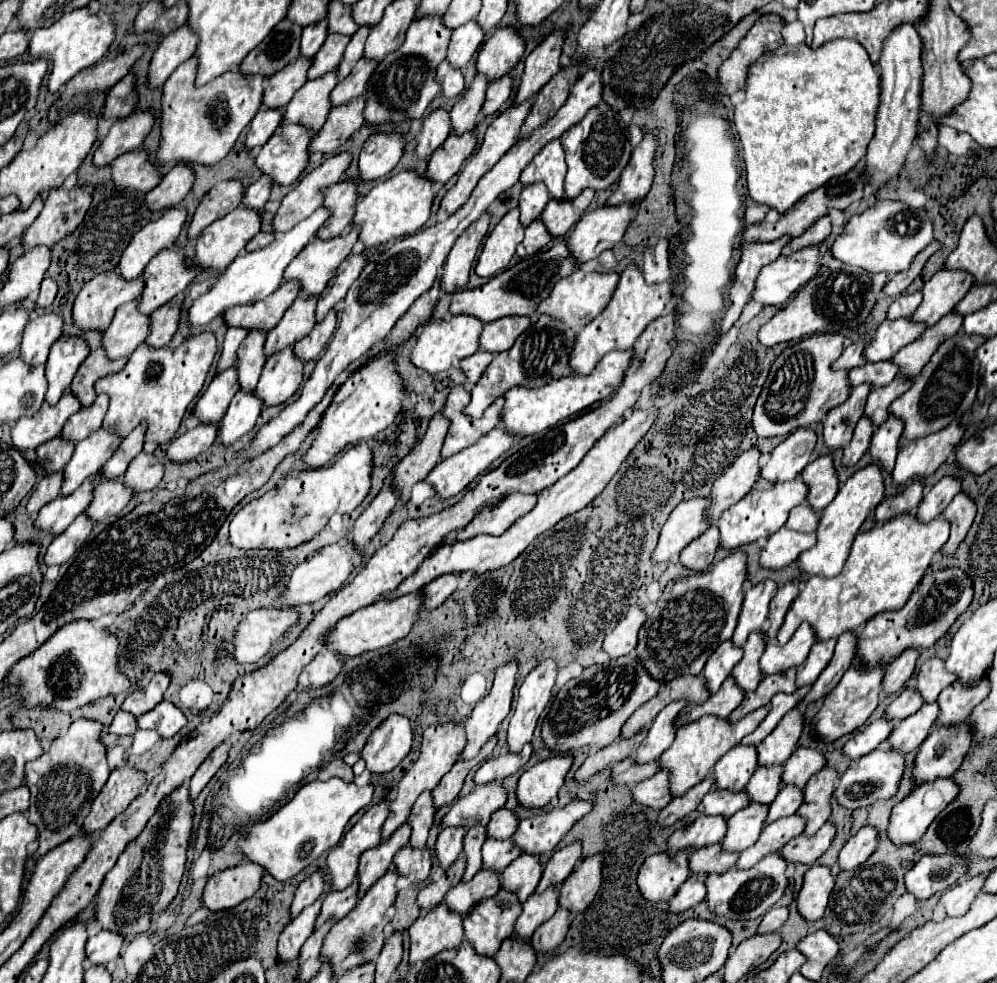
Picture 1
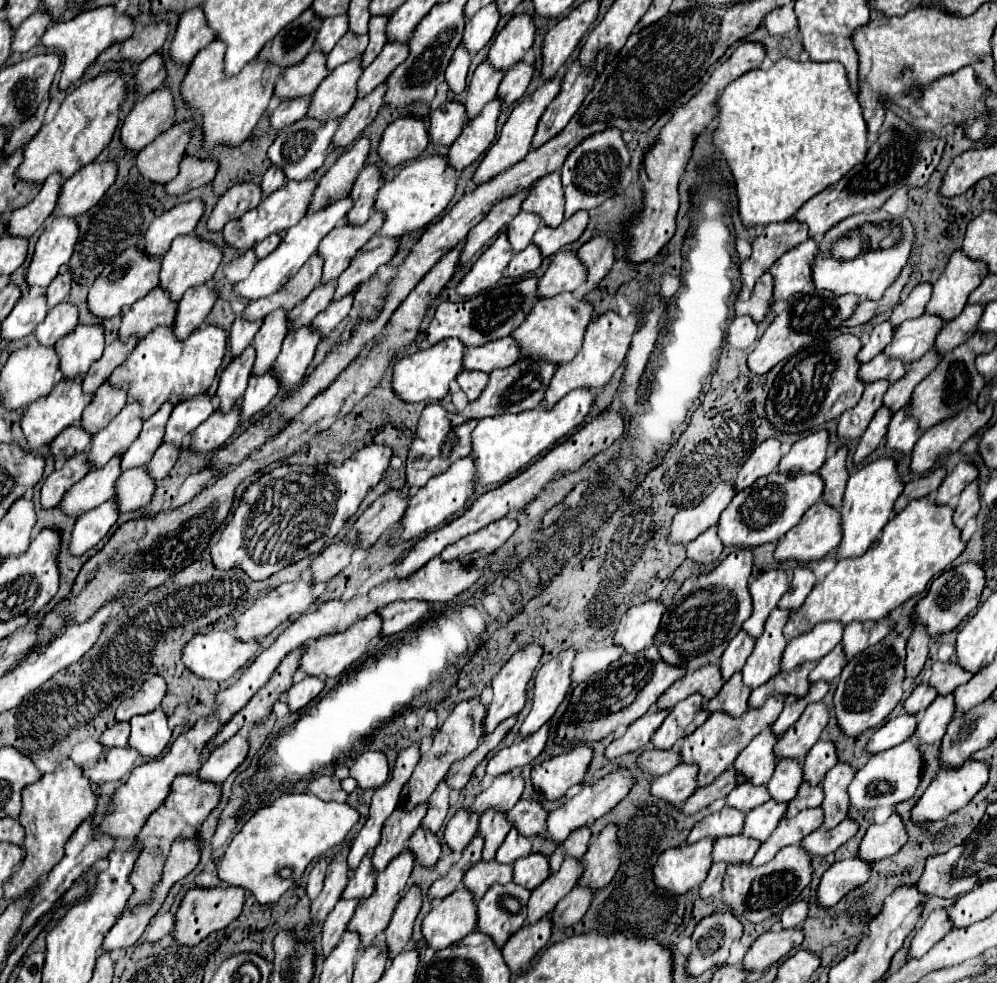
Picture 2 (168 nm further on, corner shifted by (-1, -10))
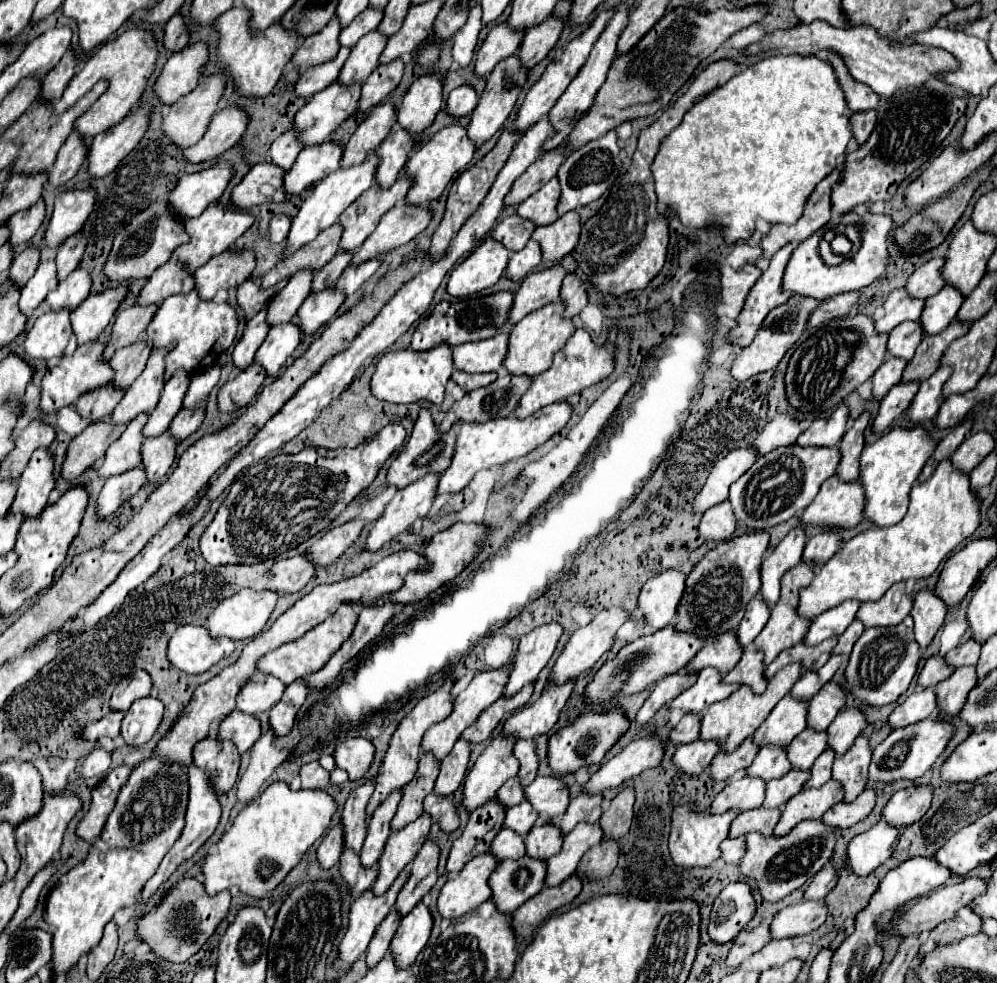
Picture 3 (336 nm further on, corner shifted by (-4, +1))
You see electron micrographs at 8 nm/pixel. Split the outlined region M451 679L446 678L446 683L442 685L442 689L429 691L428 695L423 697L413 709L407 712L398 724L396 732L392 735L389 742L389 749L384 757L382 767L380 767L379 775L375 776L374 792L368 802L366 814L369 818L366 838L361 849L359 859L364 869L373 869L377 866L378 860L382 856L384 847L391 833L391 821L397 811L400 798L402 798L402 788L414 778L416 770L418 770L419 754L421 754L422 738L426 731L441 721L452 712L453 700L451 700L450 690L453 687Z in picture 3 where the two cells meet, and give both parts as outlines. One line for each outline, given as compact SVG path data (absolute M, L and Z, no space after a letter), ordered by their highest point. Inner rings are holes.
M446 678L446 683L442 685L442 689L438 689L438 691L434 691L434 693L433 689L430 690L428 695L423 697L423 699L399 721L396 732L392 735L392 739L390 739L390 747L385 754L384 762L381 765L382 767L379 769L379 775L375 776L374 779L374 792L366 808L368 818L372 817L372 814L375 813L379 805L382 804L383 801L387 801L388 797L394 793L394 791L401 791L404 785L407 785L407 783L414 778L414 774L416 774L416 770L418 770L418 760L419 754L421 754L421 744L424 734L426 734L426 731L428 731L432 725L448 717L450 712L452 712L453 700L451 700L450 697L450 690L453 687L453 683L451 679Z
M394 791L369 818L366 838L359 856L364 869L373 869L374 866L377 866L384 847L393 833L391 821L397 811L400 798L402 798L402 792Z

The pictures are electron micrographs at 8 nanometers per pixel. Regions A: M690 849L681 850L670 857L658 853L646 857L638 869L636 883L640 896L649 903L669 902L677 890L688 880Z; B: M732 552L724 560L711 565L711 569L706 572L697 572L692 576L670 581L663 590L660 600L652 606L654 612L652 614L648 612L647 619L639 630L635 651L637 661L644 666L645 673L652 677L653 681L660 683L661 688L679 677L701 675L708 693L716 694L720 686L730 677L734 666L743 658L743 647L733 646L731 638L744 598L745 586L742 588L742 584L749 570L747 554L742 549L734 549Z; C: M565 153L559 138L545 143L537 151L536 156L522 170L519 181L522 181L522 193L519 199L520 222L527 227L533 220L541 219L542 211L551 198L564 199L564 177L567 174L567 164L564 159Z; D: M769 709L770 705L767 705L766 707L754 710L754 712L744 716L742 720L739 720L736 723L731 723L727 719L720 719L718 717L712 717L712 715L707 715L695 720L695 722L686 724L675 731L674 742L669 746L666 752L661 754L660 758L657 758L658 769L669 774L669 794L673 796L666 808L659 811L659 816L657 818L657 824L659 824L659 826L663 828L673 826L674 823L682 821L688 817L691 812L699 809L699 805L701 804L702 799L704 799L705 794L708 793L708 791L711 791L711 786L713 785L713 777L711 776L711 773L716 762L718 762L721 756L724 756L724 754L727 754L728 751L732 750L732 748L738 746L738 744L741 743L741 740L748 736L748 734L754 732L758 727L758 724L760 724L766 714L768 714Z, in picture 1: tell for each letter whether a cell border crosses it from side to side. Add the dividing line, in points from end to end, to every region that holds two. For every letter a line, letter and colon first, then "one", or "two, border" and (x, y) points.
A: one
B: two, border (730, 640), (724, 641), (707, 658), (701, 674)
C: two, border (524, 186), (527, 183), (542, 182), (551, 197)
D: two, border (710, 775), (681, 796), (672, 797)

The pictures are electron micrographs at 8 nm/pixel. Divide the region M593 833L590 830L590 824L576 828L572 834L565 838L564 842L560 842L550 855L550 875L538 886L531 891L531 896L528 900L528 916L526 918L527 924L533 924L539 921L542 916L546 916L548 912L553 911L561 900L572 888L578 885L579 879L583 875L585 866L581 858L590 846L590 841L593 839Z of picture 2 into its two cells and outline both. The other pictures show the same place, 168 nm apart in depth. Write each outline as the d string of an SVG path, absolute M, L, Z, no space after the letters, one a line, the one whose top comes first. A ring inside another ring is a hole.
M590 824L576 828L572 834L565 838L564 842L560 842L550 855L550 873L558 872L561 867L564 856L572 856L575 859L581 859L590 846L593 839L593 833L590 830Z
M564 856L558 872L550 873L538 888L531 891L526 923L533 924L542 916L546 916L548 912L553 911L558 900L561 900L574 886L578 885L584 870L585 866L581 859Z

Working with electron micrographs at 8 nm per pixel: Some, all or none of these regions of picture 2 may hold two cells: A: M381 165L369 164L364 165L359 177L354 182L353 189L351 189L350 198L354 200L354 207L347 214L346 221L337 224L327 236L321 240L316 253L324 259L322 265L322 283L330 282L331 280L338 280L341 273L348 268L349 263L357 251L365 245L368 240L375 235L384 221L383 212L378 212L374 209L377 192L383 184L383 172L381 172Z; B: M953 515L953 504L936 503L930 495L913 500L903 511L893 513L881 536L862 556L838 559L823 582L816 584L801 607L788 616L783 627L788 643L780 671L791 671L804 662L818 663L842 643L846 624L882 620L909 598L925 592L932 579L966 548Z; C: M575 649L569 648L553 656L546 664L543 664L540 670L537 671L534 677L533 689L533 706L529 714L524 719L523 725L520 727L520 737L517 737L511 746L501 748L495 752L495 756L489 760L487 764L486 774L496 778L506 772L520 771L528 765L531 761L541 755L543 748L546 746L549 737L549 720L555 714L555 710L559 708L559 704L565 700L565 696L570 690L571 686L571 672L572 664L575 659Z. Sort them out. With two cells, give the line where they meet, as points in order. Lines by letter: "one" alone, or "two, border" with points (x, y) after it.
A: two, border (374, 209), (363, 223), (358, 224), (346, 221)
B: two, border (845, 624), (836, 619), (820, 621), (807, 631), (788, 641)
C: two, border (548, 721), (534, 731), (520, 737)

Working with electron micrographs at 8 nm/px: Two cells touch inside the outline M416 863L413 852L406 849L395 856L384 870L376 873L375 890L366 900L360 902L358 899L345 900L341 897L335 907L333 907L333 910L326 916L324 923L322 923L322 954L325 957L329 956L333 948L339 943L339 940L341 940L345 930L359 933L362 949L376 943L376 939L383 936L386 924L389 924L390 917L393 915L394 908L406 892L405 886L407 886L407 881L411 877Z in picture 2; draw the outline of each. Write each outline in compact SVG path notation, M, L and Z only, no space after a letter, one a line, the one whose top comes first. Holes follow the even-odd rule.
M406 849L404 852L401 852L401 854L395 856L384 870L376 873L374 892L368 896L366 900L358 904L357 909L355 909L355 914L351 917L346 928L346 930L359 933L362 949L373 945L376 943L376 939L383 936L386 924L389 924L390 917L393 915L394 908L397 906L397 903L399 903L399 899L406 892L405 886L407 886L407 881L409 877L411 877L412 870L414 870L416 863L417 861L413 852Z
M343 897L338 900L333 910L326 916L326 920L322 923L322 954L326 957L329 956L333 948L337 946L339 940L345 933L347 925L355 914L358 904L358 899L345 900Z

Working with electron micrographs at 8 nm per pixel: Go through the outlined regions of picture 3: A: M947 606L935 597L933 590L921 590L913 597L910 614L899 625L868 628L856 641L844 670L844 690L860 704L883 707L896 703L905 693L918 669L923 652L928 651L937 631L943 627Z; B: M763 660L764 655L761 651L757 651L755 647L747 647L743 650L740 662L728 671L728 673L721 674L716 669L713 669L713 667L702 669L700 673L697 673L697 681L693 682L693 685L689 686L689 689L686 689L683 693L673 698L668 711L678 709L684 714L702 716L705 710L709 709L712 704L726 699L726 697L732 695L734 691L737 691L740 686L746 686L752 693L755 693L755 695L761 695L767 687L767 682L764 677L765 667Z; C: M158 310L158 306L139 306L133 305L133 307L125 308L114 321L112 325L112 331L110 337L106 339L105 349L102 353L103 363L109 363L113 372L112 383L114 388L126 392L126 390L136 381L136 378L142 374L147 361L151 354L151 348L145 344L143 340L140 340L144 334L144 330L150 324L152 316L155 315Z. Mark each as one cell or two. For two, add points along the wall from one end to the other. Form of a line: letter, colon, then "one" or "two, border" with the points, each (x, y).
A: two, border (908, 614), (912, 619), (913, 636), (918, 648), (922, 652)
B: two, border (723, 674), (720, 679), (725, 684), (738, 683), (740, 685)
C: two, border (139, 339), (131, 344), (122, 346), (109, 359), (109, 362)

